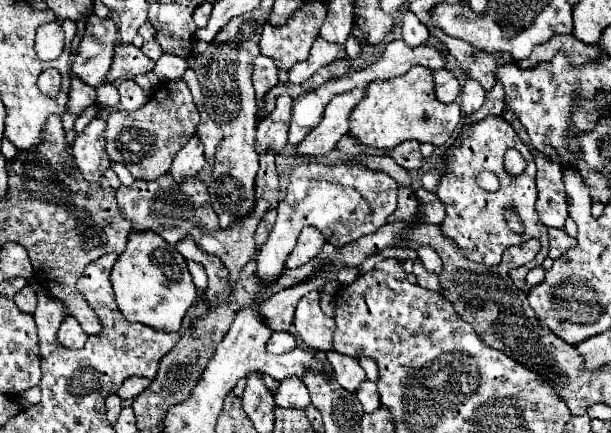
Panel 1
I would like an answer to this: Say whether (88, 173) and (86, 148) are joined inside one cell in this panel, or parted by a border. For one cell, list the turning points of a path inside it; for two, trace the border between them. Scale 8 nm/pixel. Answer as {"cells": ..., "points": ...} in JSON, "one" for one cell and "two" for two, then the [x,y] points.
{"cells":"one","points":[[90,161]]}

